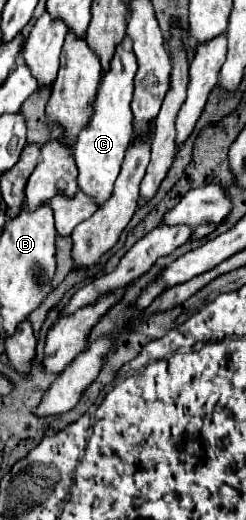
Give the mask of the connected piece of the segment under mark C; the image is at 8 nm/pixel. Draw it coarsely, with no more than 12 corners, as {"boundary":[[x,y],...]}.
{"boundary":[[117,45],[79,133],[79,187],[101,205],[133,139],[133,51]]}

